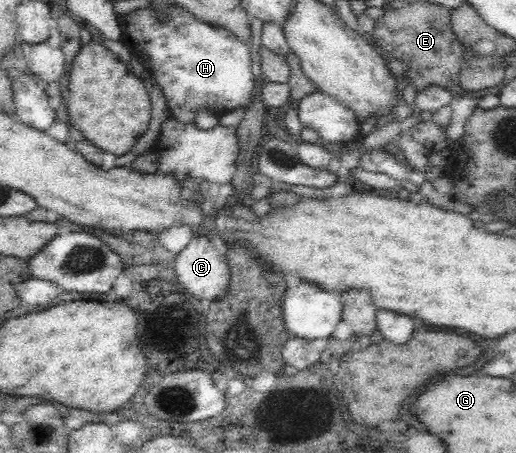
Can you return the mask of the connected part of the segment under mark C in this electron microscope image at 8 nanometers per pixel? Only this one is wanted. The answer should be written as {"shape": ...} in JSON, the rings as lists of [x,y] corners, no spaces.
{"shape":[[[204,233],[196,235],[187,246],[176,254],[174,263],[176,278],[195,297],[199,297],[199,299],[219,299],[221,295],[225,295],[225,289],[229,285],[229,266],[221,247],[209,236]]]}

